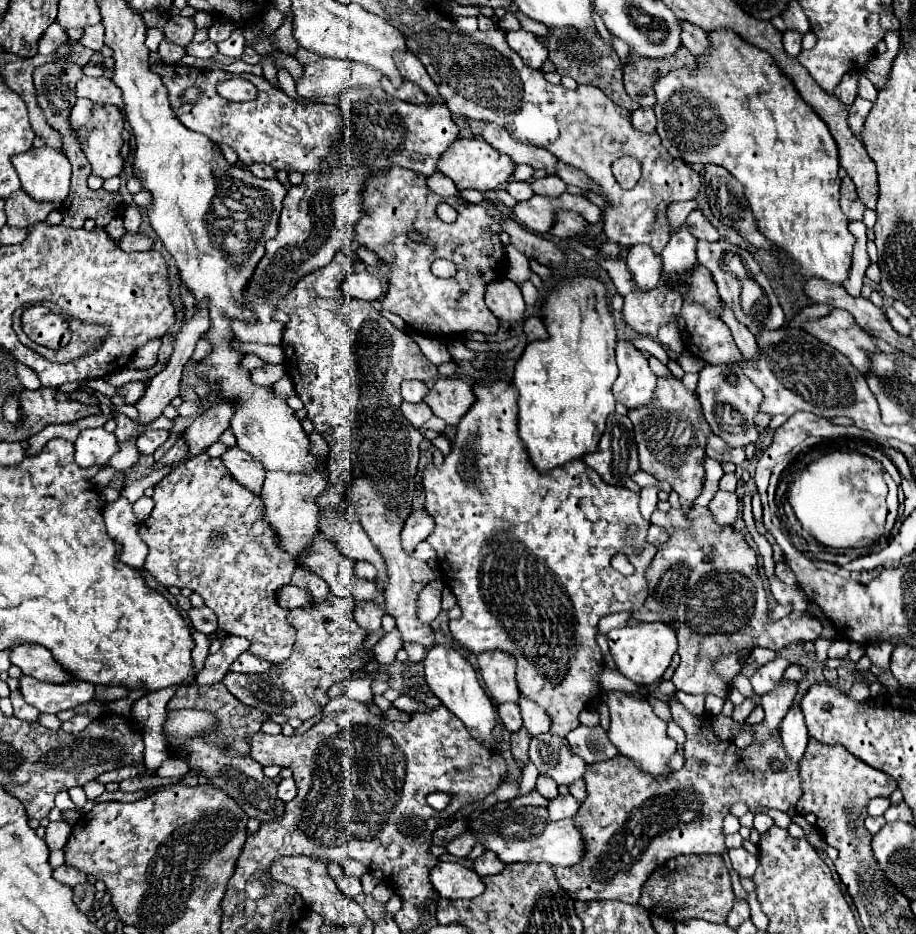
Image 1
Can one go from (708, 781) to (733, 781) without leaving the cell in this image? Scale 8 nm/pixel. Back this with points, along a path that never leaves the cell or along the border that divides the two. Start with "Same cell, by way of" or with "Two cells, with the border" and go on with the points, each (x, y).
Same cell, by way of (725, 783)

